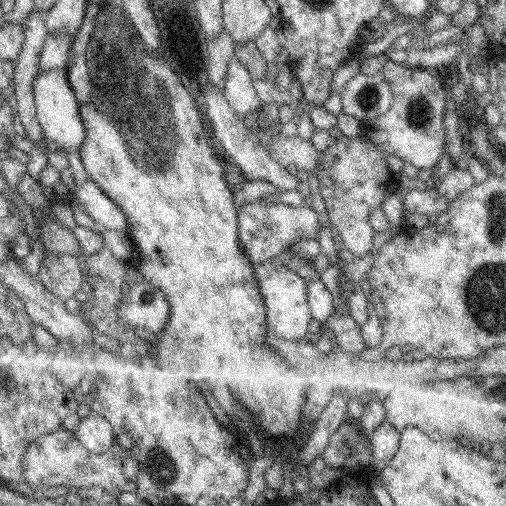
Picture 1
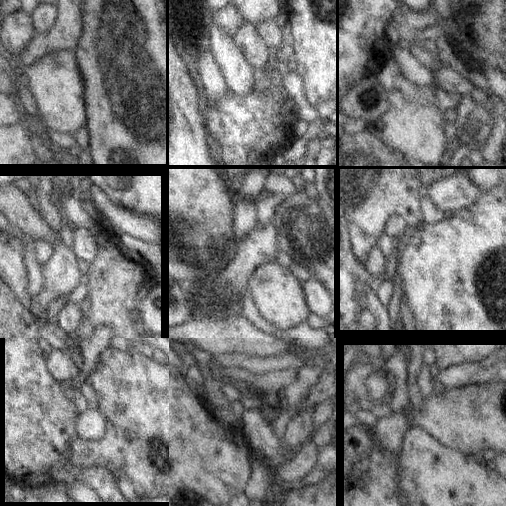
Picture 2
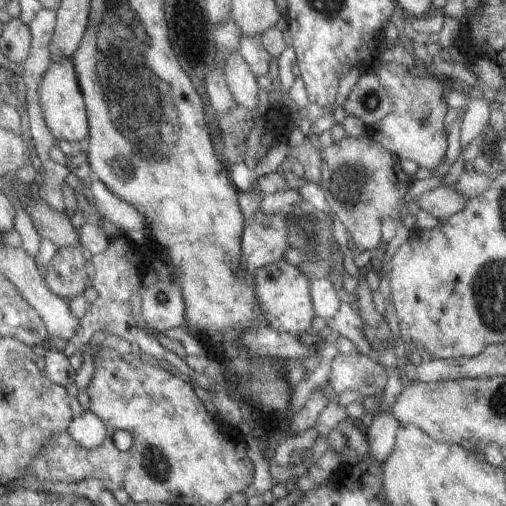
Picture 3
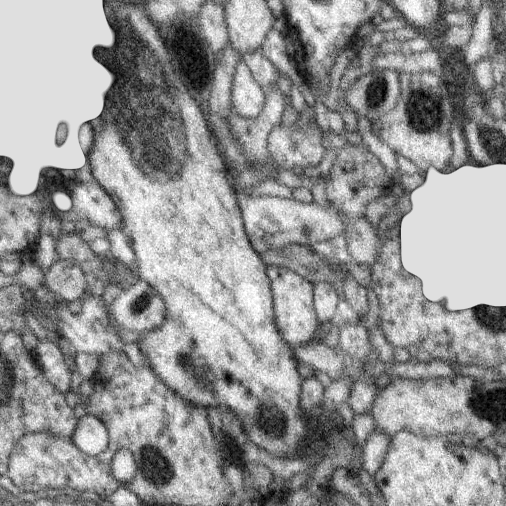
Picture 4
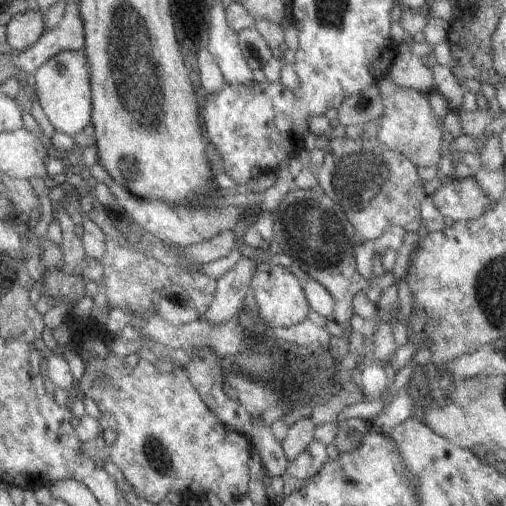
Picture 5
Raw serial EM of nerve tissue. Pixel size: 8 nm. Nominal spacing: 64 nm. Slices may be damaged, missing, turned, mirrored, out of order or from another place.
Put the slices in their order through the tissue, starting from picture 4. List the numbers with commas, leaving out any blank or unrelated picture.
4, 1, 3, 2, 5

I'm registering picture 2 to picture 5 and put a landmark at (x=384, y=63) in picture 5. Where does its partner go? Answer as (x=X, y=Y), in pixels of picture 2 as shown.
(x=385, y=60)

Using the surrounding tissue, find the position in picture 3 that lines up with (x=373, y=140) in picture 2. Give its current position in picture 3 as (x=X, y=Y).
(x=372, y=143)

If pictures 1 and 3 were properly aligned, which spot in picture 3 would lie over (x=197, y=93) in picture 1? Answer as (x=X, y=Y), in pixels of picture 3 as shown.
(x=203, y=94)

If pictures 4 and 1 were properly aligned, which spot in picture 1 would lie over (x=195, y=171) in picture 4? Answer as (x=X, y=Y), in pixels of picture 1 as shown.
(x=189, y=170)

